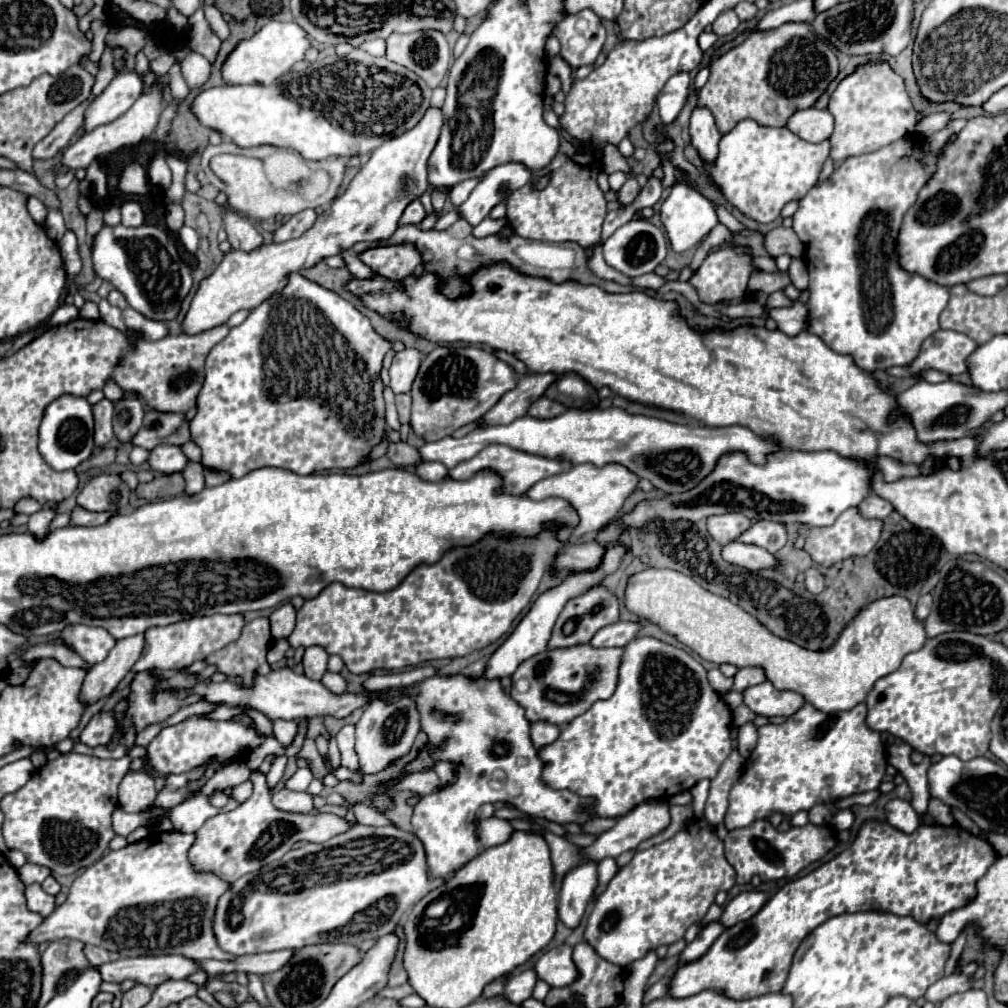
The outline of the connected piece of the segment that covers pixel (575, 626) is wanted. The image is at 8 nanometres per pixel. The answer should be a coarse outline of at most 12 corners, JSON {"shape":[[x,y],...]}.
{"shape":[[605,587],[563,607],[547,649],[589,643],[619,621],[619,601]]}

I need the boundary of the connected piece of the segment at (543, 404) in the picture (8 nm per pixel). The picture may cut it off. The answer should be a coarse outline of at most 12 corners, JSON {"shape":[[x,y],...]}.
{"shape":[[539,397],[527,411],[537,419],[551,419],[565,411],[565,405]]}

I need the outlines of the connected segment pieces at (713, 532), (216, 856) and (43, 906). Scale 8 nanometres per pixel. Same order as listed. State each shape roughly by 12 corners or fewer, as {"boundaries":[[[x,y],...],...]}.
{"boundaries":[[[723,513],[707,519],[715,541],[735,541],[751,521],[743,513]],[[265,775],[237,809],[205,821],[189,853],[233,883],[299,841],[325,843],[353,823],[279,811]],[[27,885],[29,909],[51,915],[55,897],[41,885]]]}

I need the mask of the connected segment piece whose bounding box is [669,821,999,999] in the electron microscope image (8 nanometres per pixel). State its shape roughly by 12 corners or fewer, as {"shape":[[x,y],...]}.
{"shape":[[865,821],[783,885],[669,995],[779,993],[799,943],[843,913],[927,925],[997,859],[959,825]]}

